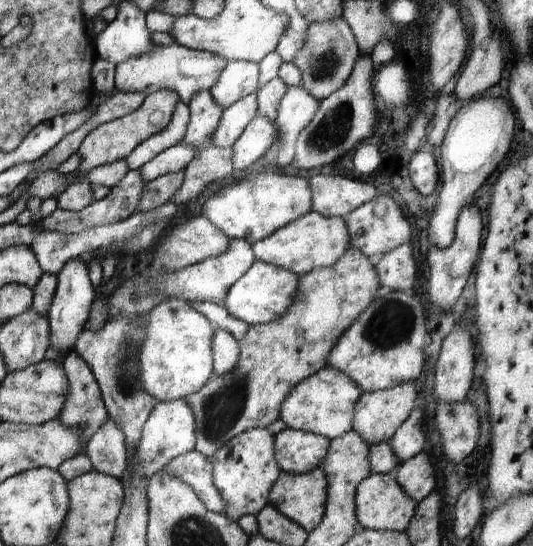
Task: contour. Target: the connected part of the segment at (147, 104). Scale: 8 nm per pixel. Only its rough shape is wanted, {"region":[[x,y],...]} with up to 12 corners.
{"region":[[160,89],[80,143],[75,182],[162,132],[179,94]]}

